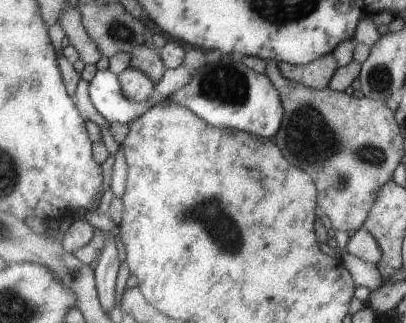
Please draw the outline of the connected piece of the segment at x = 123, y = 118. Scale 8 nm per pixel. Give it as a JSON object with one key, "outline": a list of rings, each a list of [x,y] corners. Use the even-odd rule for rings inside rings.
{"outline":[[[108,68],[104,71],[97,71],[92,80],[88,82],[88,89],[91,102],[95,105],[95,108],[110,122],[128,123],[135,120],[139,115],[146,112],[147,109],[153,105],[161,102],[154,102],[152,96],[149,99],[136,103],[134,100],[128,99],[123,94],[122,86],[119,82],[119,77],[113,71]]]}

